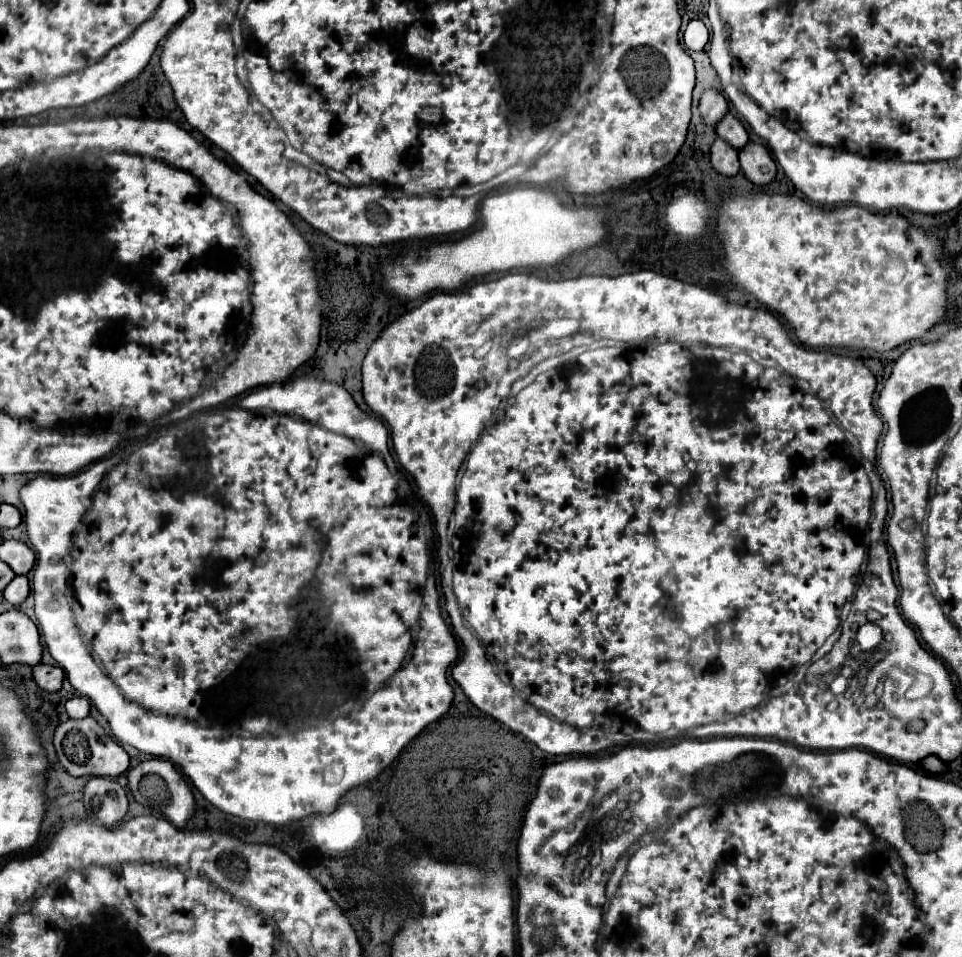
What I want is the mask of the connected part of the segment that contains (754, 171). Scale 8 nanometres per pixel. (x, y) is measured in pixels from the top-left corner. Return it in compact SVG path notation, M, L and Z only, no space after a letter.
M749 143L745 149L741 149L739 161L741 161L741 171L745 173L745 177L757 187L769 185L777 175L777 165L773 157L759 143Z

